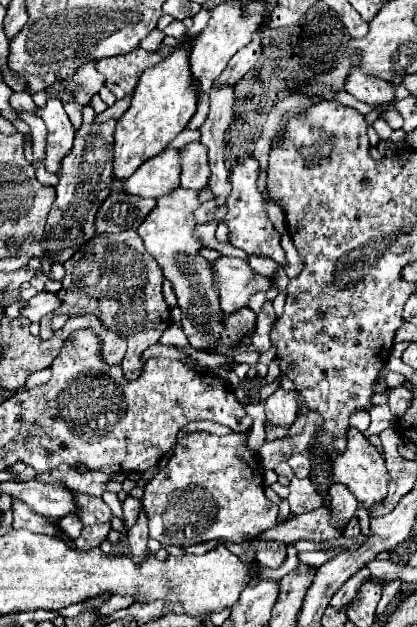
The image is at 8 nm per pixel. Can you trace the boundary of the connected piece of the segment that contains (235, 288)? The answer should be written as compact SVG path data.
M220 257L216 265L216 283L220 285L220 305L224 313L236 313L248 307L248 301L258 291L270 289L270 279L250 269L246 259Z

